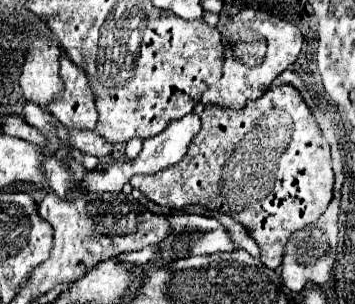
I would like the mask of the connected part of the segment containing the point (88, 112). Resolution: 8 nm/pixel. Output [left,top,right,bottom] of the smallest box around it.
[47,55,97,129]

